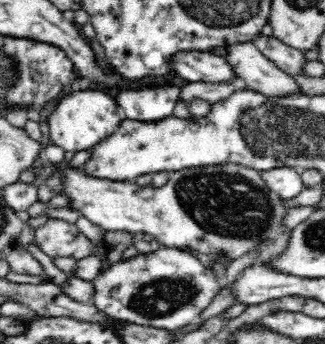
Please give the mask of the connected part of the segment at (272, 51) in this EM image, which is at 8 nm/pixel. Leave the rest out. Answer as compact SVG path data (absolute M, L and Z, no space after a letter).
M260 32L252 39L252 42L267 59L286 74L301 73L301 66L306 62L302 53L294 47L285 45L278 37L275 37L274 33L264 35Z

